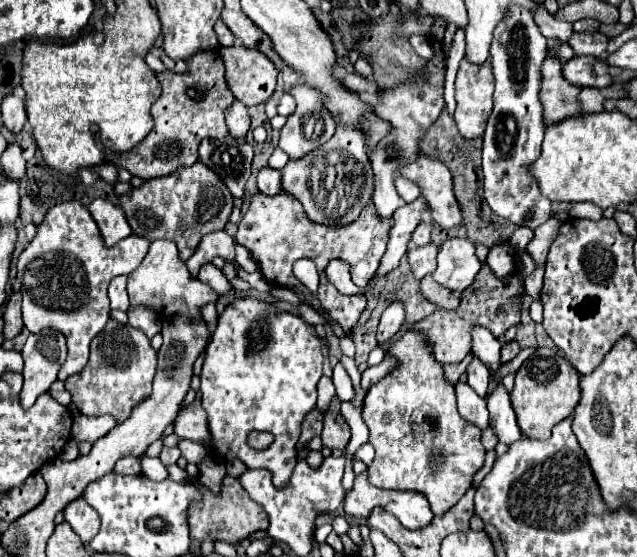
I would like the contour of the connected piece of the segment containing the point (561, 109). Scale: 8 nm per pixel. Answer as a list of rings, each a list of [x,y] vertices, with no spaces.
[[[548,56],[542,66],[542,90],[540,100],[544,106],[544,122],[554,124],[564,118],[580,114],[580,104],[576,102],[580,88],[568,84],[562,78],[562,64]]]

